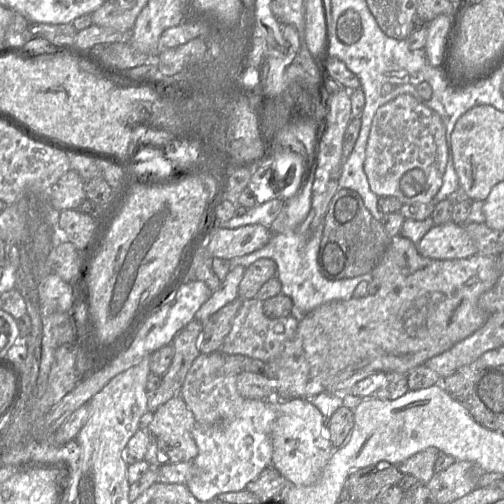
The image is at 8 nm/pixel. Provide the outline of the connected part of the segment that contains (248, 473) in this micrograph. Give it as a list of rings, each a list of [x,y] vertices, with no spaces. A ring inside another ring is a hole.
[[[245,399],[236,418],[225,428],[210,428],[196,422],[192,429],[192,436],[199,449],[197,456],[193,459],[196,475],[186,483],[191,493],[200,501],[211,502],[221,493],[246,489],[250,481],[272,464],[271,431],[276,418],[277,411],[270,402],[262,399]]]

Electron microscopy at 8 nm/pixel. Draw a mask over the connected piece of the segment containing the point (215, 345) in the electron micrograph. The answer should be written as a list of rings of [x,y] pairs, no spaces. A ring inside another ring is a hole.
[[[237,297],[212,314],[207,320],[201,321],[203,328],[197,339],[197,348],[200,353],[209,354],[220,351],[231,330],[233,319],[244,300],[246,299]]]

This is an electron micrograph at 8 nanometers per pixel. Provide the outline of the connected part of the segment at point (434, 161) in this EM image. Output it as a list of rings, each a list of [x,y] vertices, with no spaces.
[[[406,93],[377,109],[364,161],[370,189],[377,196],[395,196],[403,204],[431,201],[443,184],[447,161],[445,125],[436,111]]]

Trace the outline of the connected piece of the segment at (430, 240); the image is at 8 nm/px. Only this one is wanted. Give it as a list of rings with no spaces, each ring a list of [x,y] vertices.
[[[453,221],[434,225],[417,243],[417,248],[422,256],[434,260],[462,259],[478,253],[463,224]]]

